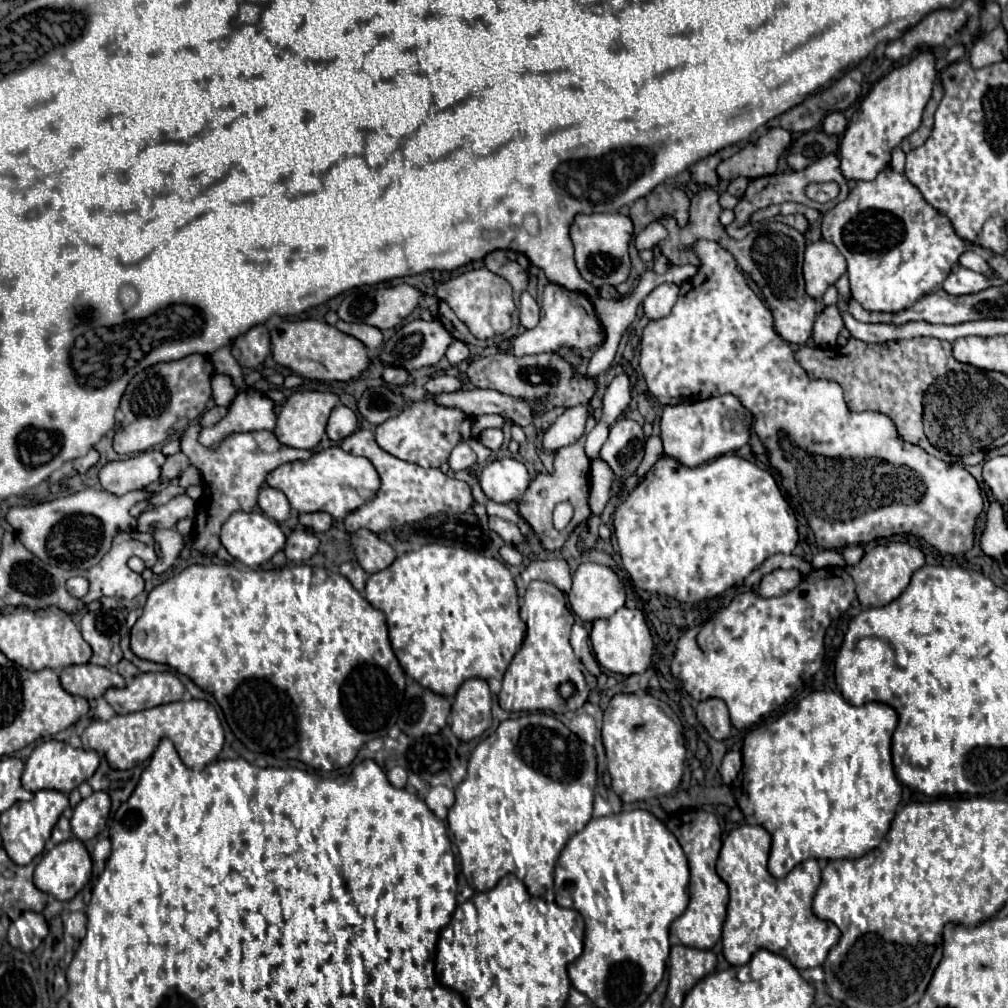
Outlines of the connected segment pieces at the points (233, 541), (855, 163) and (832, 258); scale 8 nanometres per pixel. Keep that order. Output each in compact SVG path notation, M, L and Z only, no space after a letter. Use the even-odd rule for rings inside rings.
M233 512L227 522L221 528L221 544L225 550L239 562L243 562L249 568L255 568L259 564L265 564L271 560L271 556L285 546L285 534L281 532L279 524L265 514L257 512Z
M921 52L907 66L889 72L871 88L839 144L841 172L847 180L875 180L875 176L889 166L891 152L901 144L903 138L919 128L935 78L937 70L933 54Z
M817 240L805 248L803 278L805 278L805 292L809 296L821 298L827 286L835 284L837 278L845 272L847 272L845 258L833 244Z

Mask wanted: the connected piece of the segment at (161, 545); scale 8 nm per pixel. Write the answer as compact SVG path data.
M175 528L153 530L153 540L155 540L154 549L157 554L157 562L151 570L155 574L161 574L175 564L185 542L183 542L183 536Z

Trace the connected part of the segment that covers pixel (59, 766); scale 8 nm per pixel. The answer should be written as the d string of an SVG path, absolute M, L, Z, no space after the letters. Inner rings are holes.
M45 740L39 746L35 746L31 756L27 758L27 764L25 764L25 770L21 776L21 784L29 792L39 792L39 790L51 788L51 790L59 790L63 794L69 794L81 782L91 778L93 772L97 770L97 766L99 766L99 756L95 750L73 748L71 744L59 742L59 740Z

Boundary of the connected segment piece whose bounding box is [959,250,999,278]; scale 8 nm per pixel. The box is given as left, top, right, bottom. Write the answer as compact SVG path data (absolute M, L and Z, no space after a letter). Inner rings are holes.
M967 250L961 258L959 258L959 264L965 266L965 268L971 268L987 278L999 278L999 274L987 264L987 260L983 260L983 256L979 252L973 252L973 250Z

